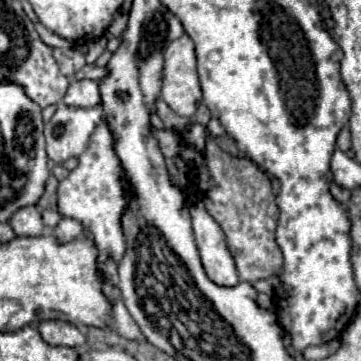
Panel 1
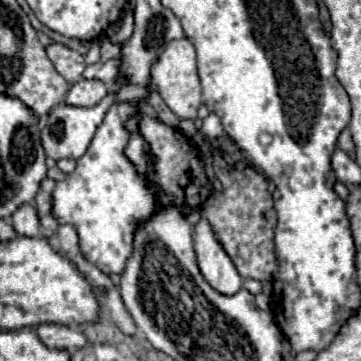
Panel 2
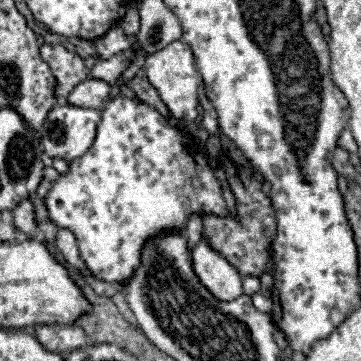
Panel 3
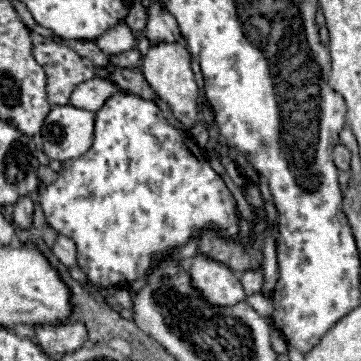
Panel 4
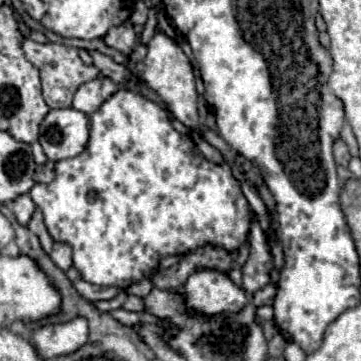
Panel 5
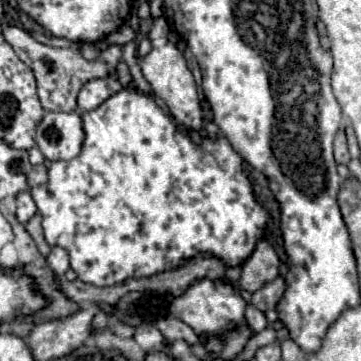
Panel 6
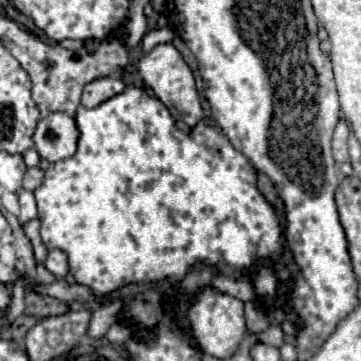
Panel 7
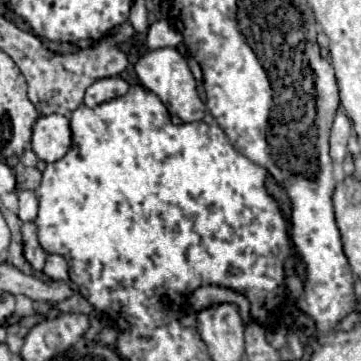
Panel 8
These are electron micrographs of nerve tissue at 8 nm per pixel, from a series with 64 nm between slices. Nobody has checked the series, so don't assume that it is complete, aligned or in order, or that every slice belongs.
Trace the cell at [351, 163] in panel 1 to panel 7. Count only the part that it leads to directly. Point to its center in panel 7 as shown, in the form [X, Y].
[340, 138]

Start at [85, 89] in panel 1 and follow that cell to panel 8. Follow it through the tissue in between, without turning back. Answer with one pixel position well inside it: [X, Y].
[103, 90]

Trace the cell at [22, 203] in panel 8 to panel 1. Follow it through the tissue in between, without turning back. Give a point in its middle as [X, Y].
[28, 222]

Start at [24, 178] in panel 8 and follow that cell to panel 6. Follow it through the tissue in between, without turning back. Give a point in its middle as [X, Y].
[38, 176]

